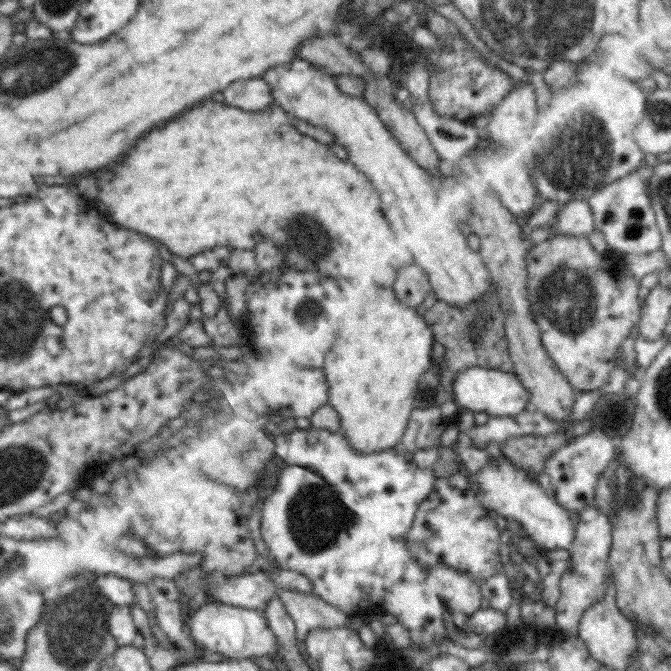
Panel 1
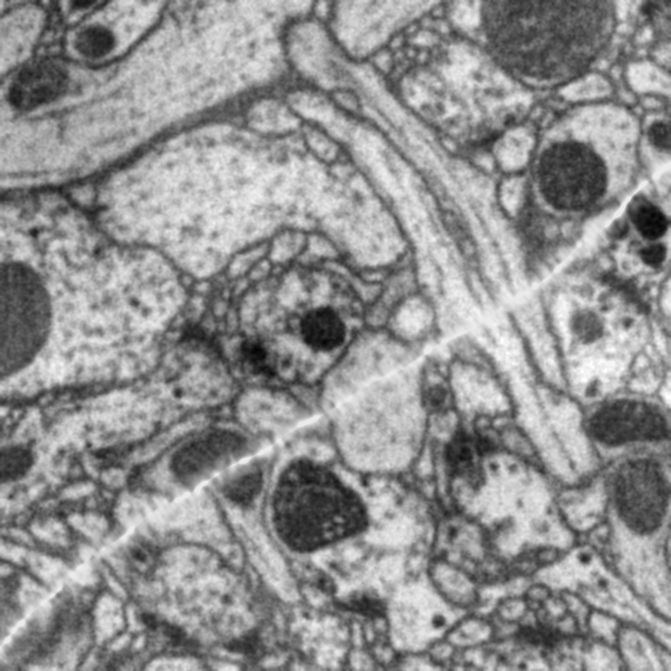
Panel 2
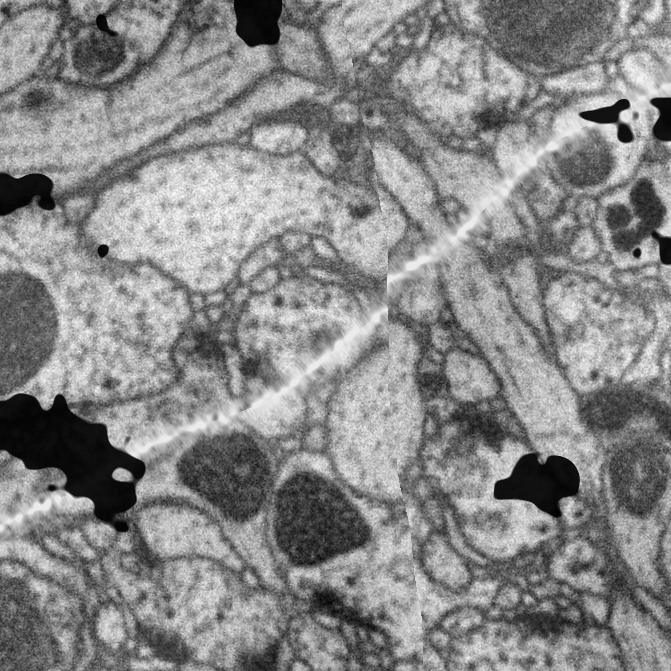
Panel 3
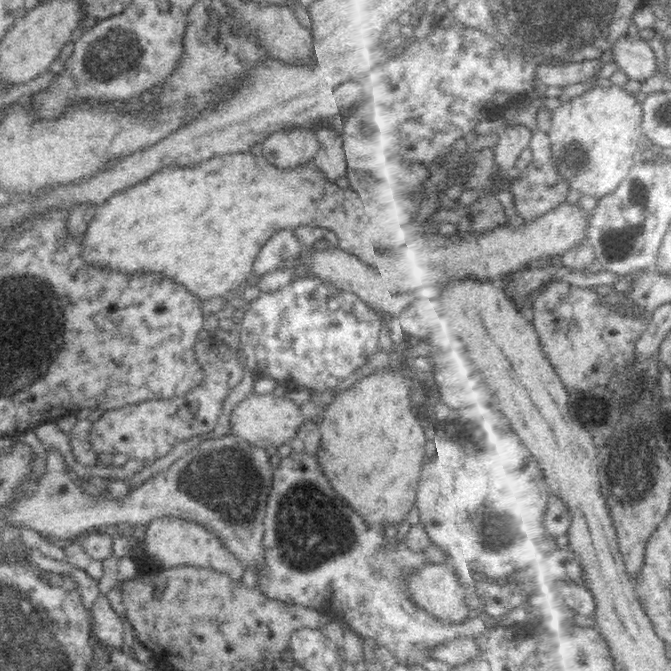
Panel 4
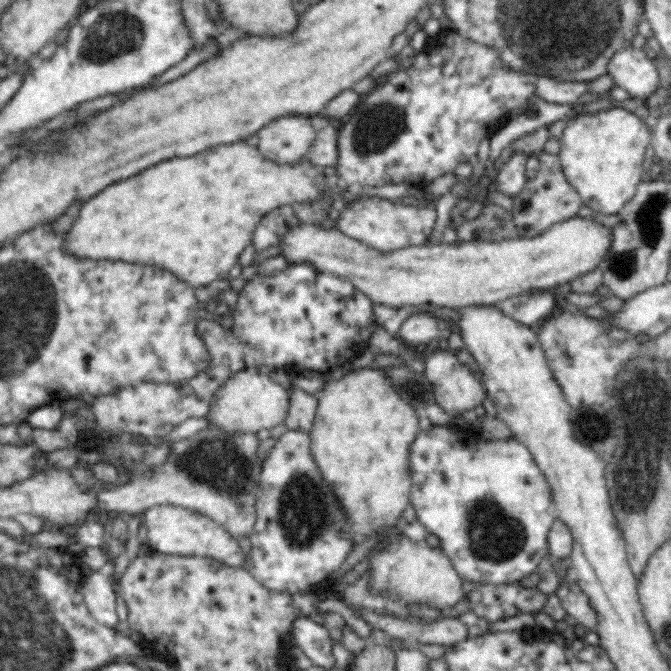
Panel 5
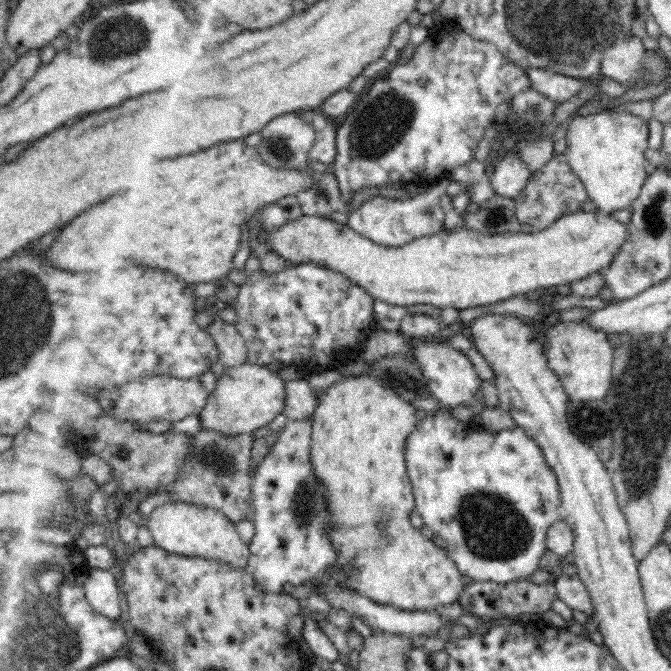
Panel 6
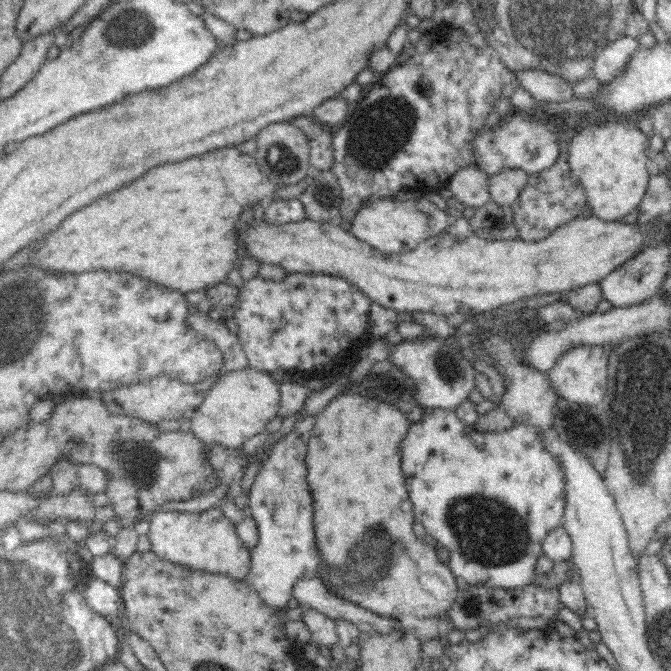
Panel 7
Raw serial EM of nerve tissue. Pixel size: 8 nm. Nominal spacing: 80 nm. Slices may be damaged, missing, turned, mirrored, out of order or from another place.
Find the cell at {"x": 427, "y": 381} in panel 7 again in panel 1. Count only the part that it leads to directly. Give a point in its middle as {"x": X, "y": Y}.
{"x": 477, "y": 389}

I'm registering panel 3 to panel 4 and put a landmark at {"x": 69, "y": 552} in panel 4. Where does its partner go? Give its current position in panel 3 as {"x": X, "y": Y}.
{"x": 71, "y": 543}

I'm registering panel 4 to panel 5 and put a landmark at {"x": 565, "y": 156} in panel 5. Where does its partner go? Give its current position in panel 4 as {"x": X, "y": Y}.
{"x": 560, "y": 139}

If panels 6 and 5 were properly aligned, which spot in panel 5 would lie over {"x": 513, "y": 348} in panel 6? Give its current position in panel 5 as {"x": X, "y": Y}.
{"x": 511, "y": 353}

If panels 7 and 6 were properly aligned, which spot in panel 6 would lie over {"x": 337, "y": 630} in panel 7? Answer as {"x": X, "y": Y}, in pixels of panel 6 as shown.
{"x": 339, "y": 625}

